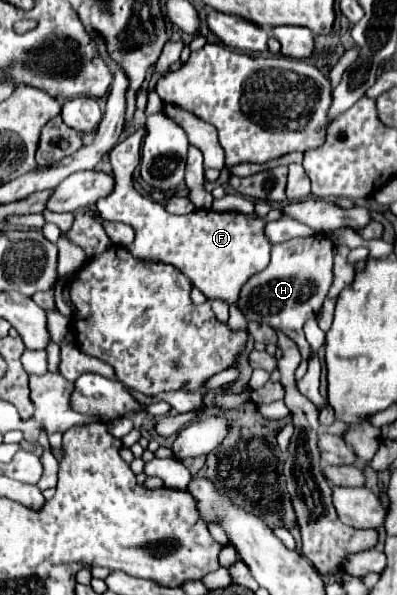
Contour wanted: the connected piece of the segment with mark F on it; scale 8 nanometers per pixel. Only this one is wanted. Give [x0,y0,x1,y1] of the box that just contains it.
[96,128,270,304]

